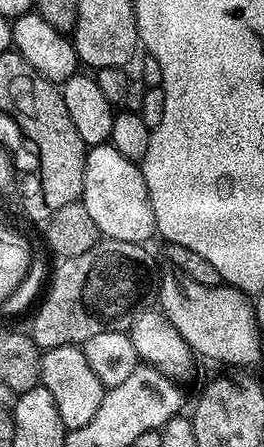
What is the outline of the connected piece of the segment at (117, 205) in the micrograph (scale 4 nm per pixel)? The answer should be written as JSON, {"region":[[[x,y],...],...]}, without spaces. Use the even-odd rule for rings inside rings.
{"region":[[[110,145],[91,148],[84,156],[82,202],[103,238],[147,244],[148,238],[157,234],[143,170],[137,160],[122,157],[122,153]]]}

